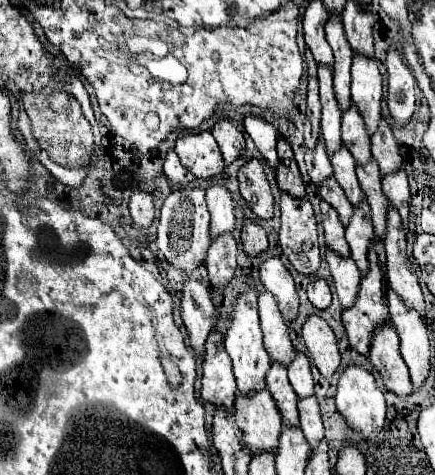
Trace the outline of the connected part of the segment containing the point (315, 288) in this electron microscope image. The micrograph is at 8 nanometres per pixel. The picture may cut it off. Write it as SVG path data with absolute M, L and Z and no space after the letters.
M316 278L314 282L308 284L308 300L318 308L318 310L324 310L330 306L332 302L332 292L330 292L330 286L324 278Z

